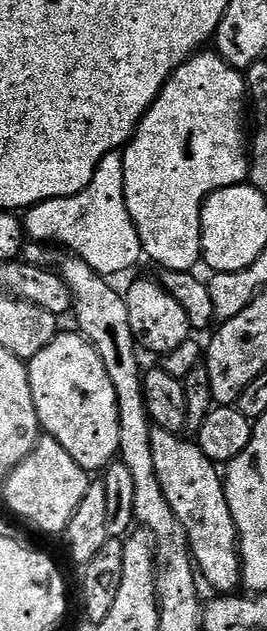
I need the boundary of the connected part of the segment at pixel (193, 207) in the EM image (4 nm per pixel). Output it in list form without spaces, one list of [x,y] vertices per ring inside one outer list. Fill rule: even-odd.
[[[195,53],[180,67],[173,71],[173,76],[165,82],[163,89],[159,93],[157,100],[149,106],[147,114],[141,118],[141,123],[133,132],[132,139],[129,140],[123,151],[123,173],[125,174],[125,200],[127,209],[133,218],[141,249],[146,260],[154,259],[158,263],[158,268],[166,271],[187,271],[192,272],[196,263],[202,262],[201,258],[201,207],[205,200],[221,187],[235,187],[244,184],[249,179],[249,165],[251,162],[251,151],[247,146],[247,131],[245,135],[245,107],[241,102],[247,99],[247,79],[238,68],[216,53],[201,55]]]

